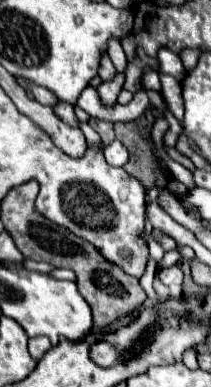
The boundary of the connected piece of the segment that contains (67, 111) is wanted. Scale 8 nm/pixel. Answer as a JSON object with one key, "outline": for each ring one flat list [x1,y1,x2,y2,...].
{"outline":[[58,100,52,108,54,108,54,112,56,112,56,116,58,116,60,120,64,120,64,122,70,124,70,126,78,126,78,120,76,120,76,116,74,116,74,108,72,108,68,102]]}

